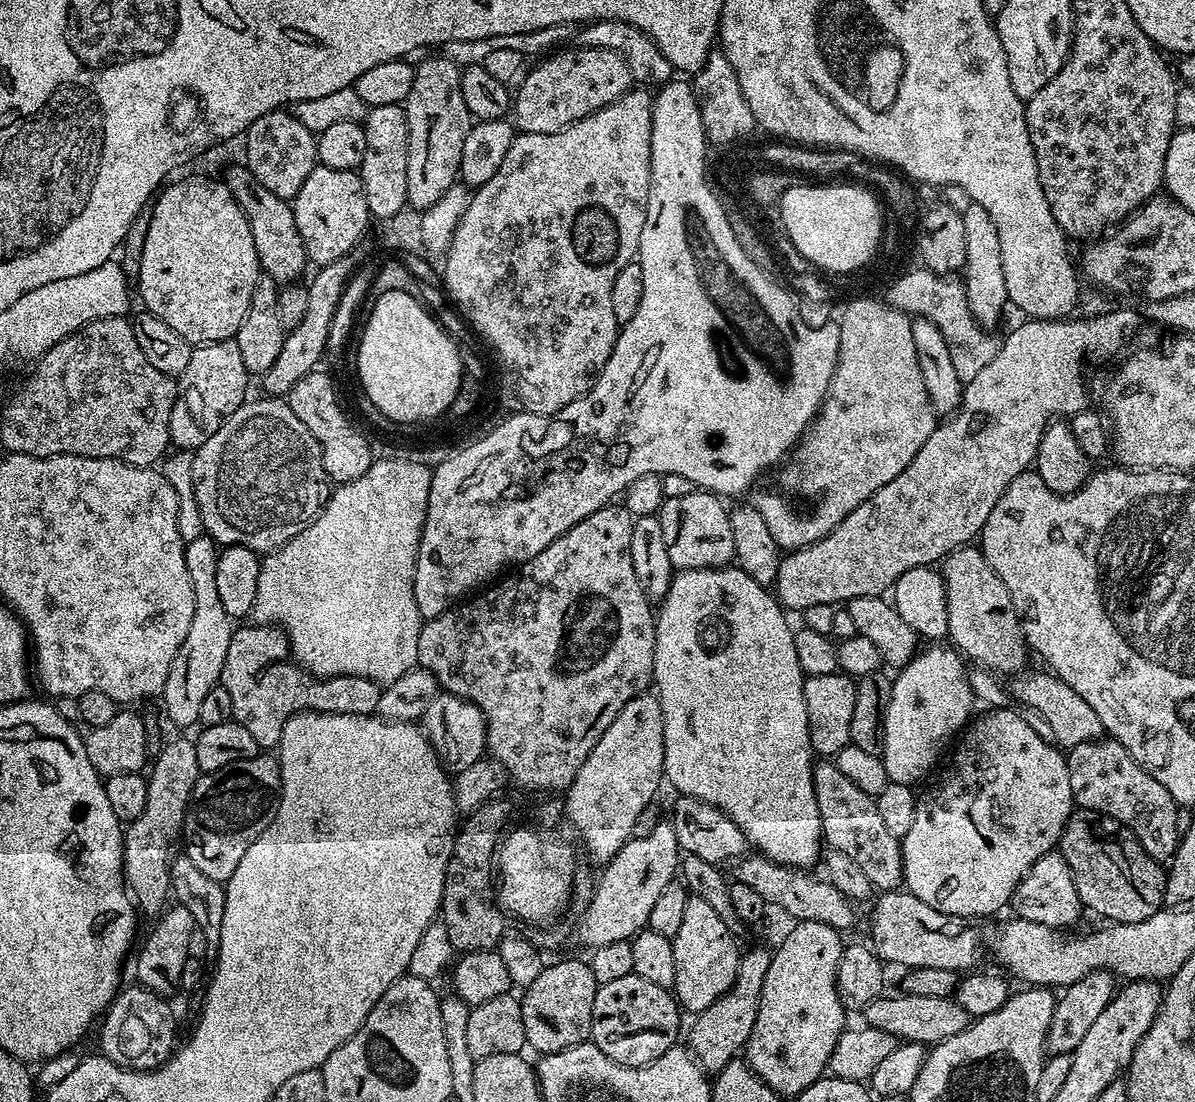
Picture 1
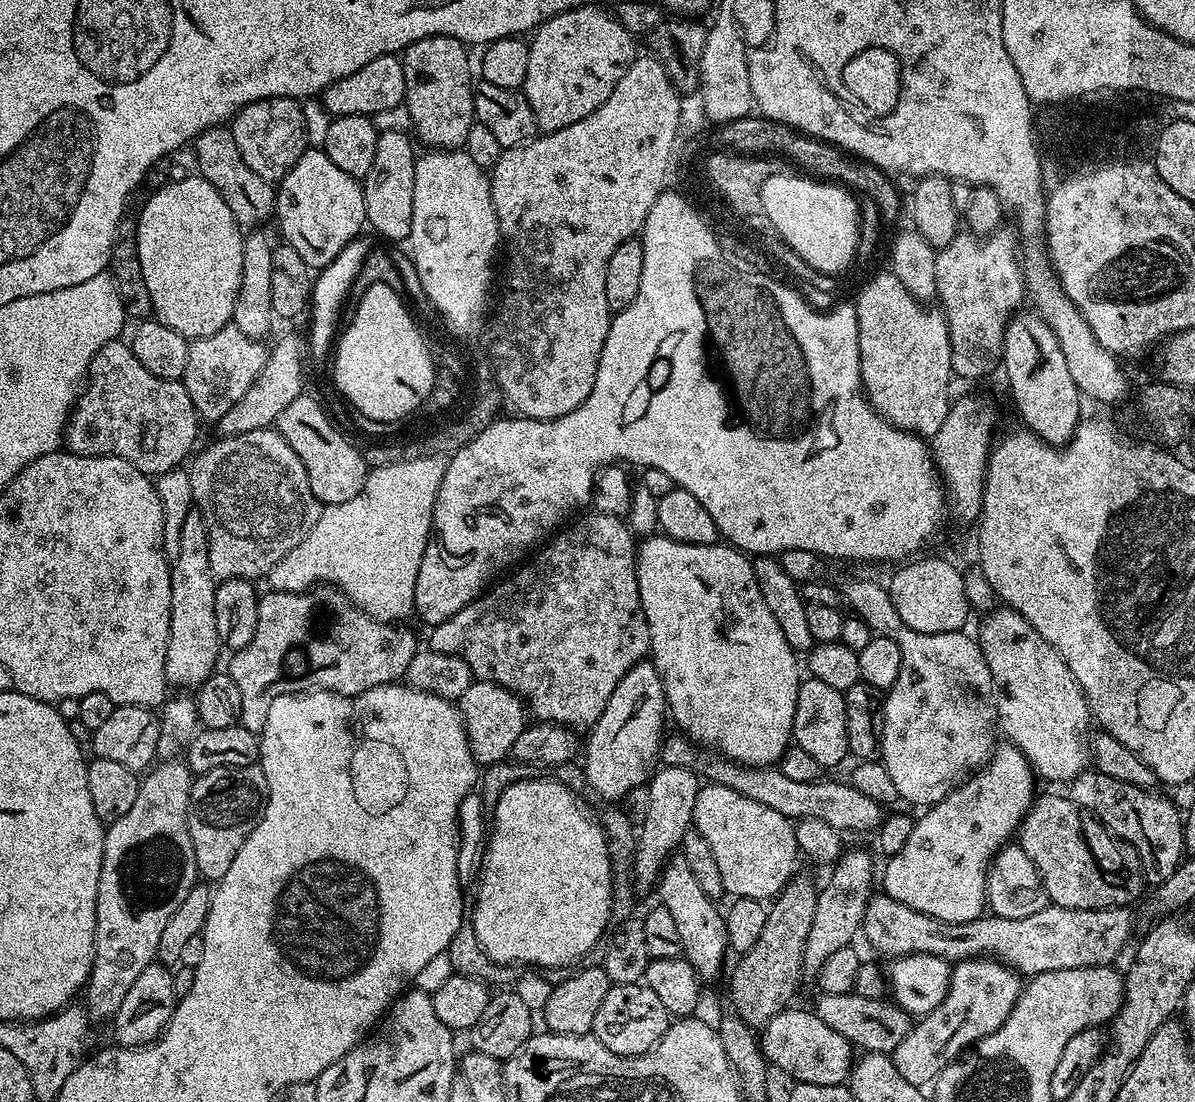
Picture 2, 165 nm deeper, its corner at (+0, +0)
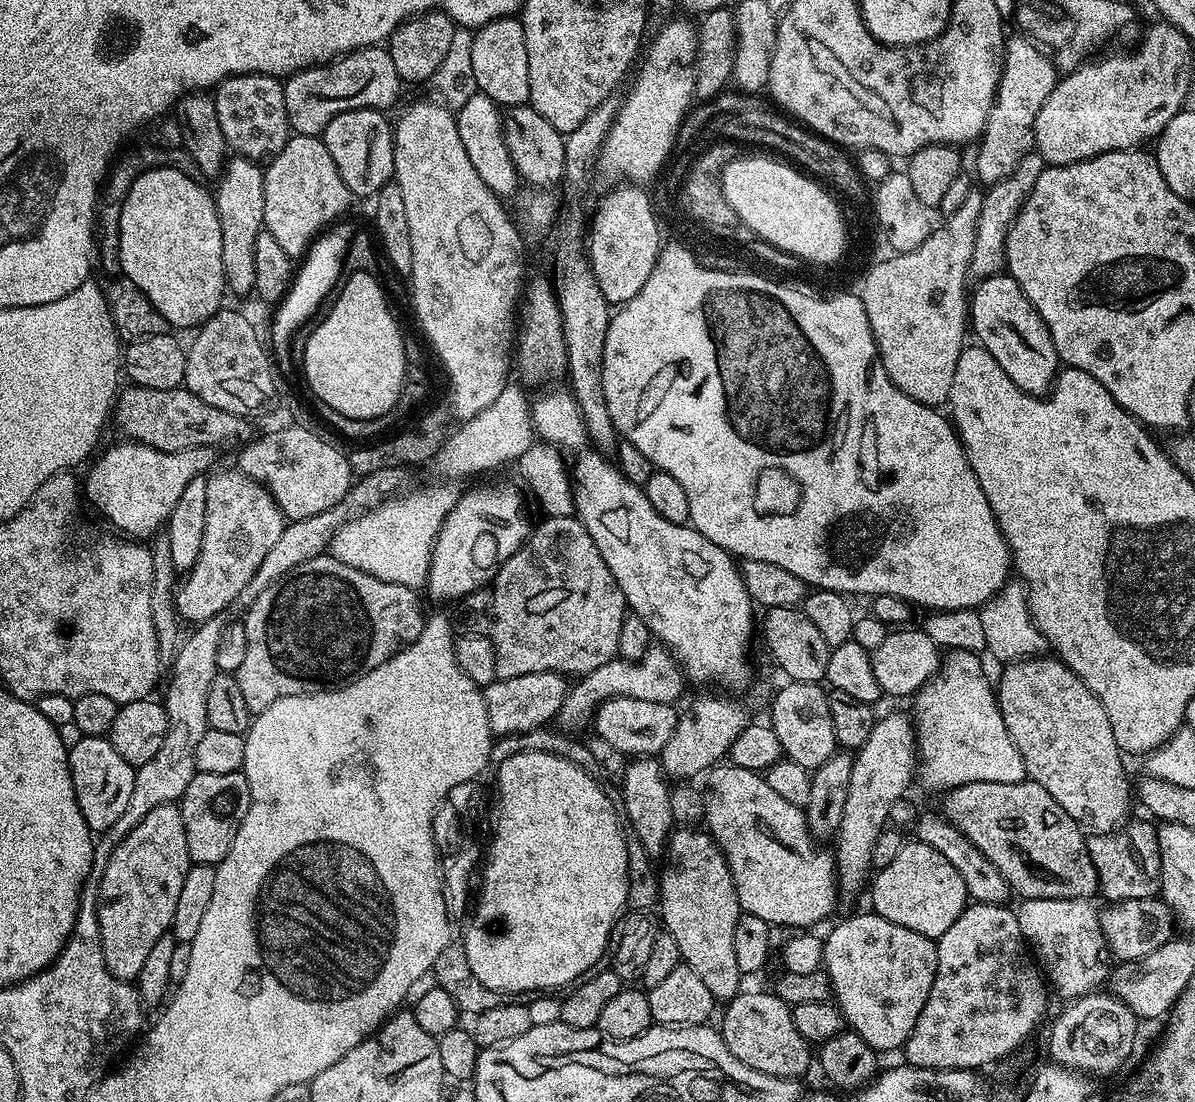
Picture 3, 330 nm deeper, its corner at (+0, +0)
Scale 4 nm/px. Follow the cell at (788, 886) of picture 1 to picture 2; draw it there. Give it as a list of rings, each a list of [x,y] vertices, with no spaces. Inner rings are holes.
[[[883,894],[873,895],[869,900],[868,905],[864,907],[864,923],[862,925],[863,939],[868,939],[882,955],[888,956],[887,958],[895,958],[898,956],[909,956],[917,952],[918,954],[932,954],[934,956],[943,956],[945,960],[949,962],[955,962],[957,960],[969,960],[972,956],[987,956],[989,958],[995,958],[1002,964],[1008,965],[1009,968],[1013,968],[1015,972],[1020,973],[1021,977],[1031,978],[1039,974],[1039,972],[1053,972],[1054,970],[1074,970],[1075,968],[1099,968],[1101,966],[1108,966],[1113,963],[1112,959],[1123,950],[1128,944],[1128,939],[1132,936],[1132,920],[1134,924],[1134,916],[1132,916],[1127,907],[1122,908],[1091,908],[1090,910],[1078,910],[1077,908],[1058,908],[1055,906],[1049,906],[1038,910],[1038,914],[1030,914],[1030,918],[998,918],[991,914],[985,914],[979,916],[977,920],[971,920],[970,922],[962,922],[961,924],[943,924],[938,918],[933,916],[927,916],[922,914],[918,910],[914,910],[910,906],[906,906],[902,902],[898,902],[894,898],[885,896]]]

